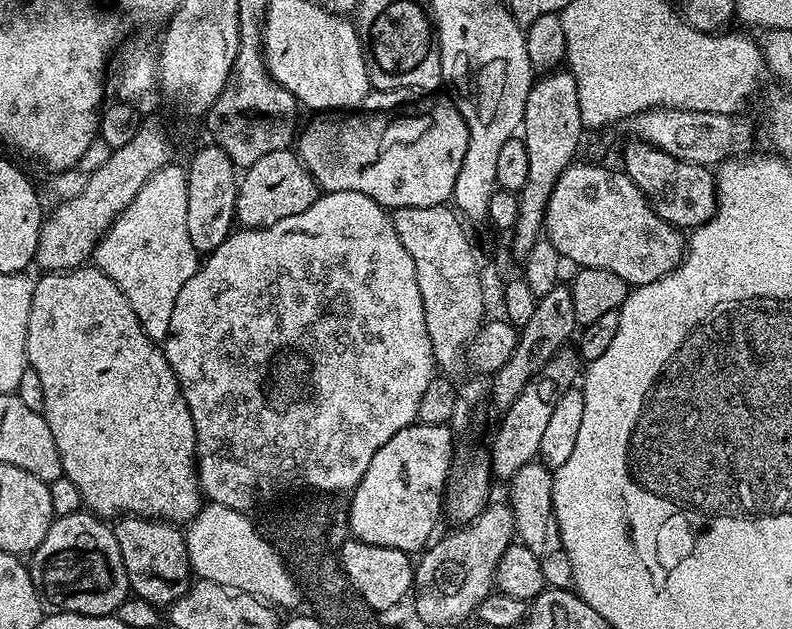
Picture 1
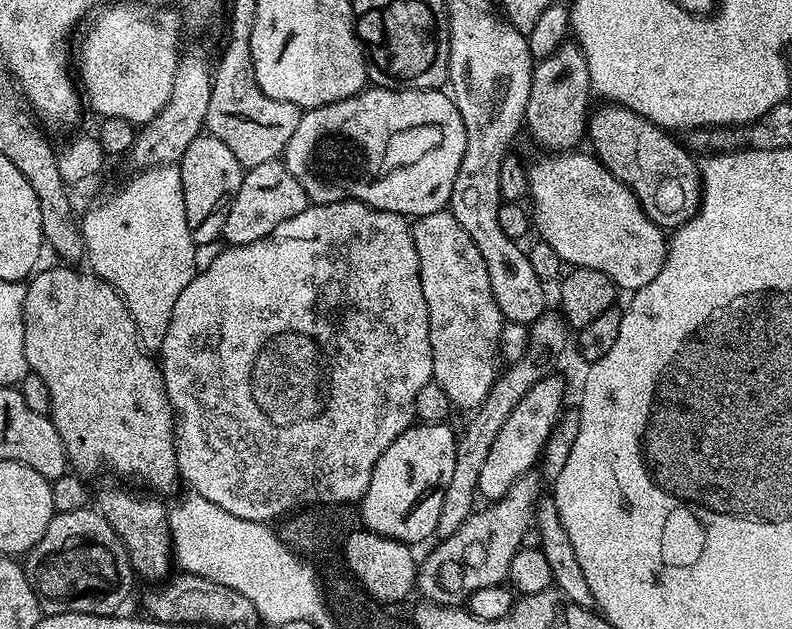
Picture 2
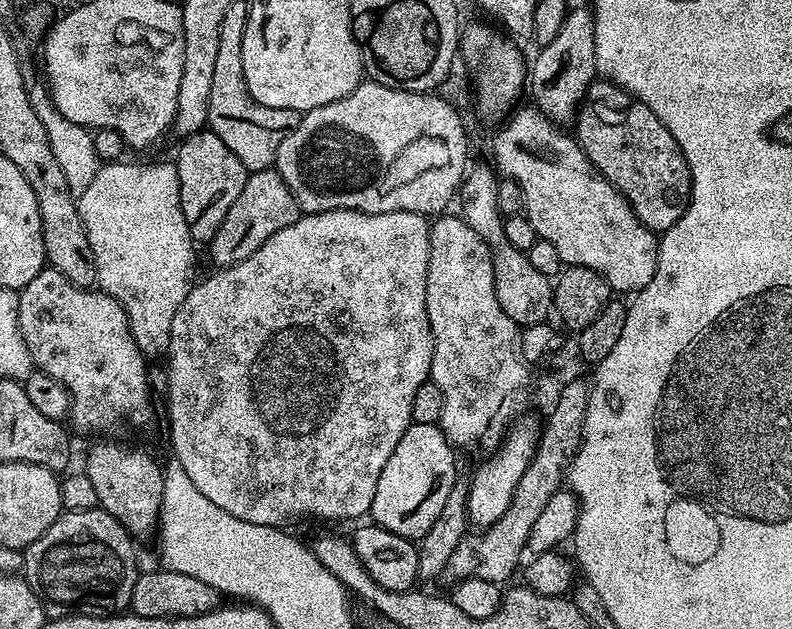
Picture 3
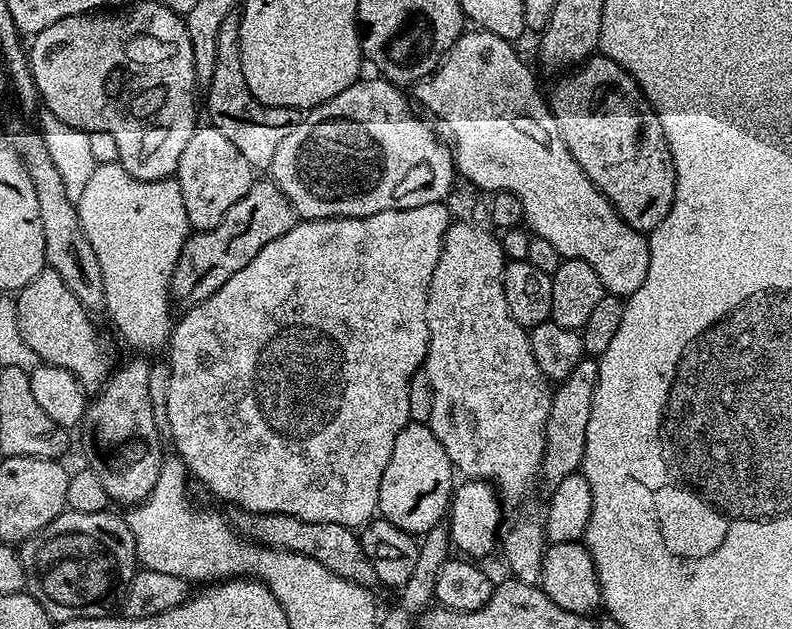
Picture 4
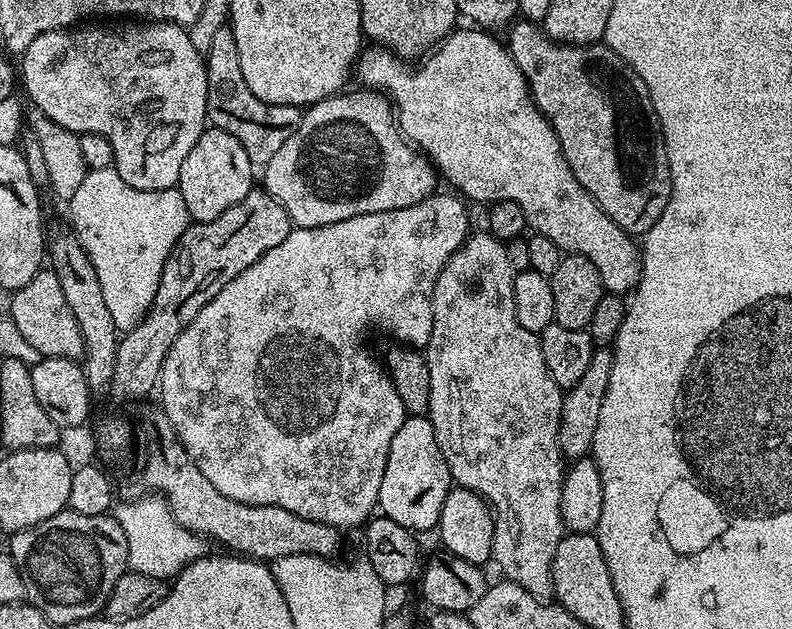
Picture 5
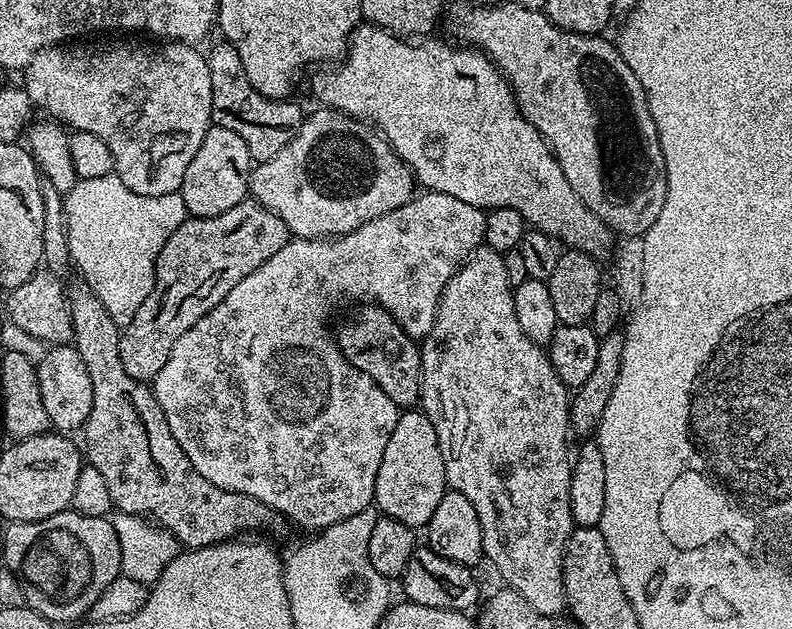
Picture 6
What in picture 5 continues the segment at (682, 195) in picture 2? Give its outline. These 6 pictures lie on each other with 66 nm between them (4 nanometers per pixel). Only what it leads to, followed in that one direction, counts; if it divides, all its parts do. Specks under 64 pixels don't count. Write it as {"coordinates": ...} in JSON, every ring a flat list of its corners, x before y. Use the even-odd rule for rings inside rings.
{"coordinates":[[526,19,513,23,510,31,512,33,509,34,508,40,506,39,508,53,514,58,518,70,522,70,522,74,528,79,528,88,532,91,532,100,538,106,540,113,550,122,550,126,562,146,562,154,566,158,574,178,578,178,582,190,586,190,586,194,590,194,590,198,594,198,594,202,598,202,598,206,603,212,610,218,614,218,614,222,618,222,618,226,622,226,622,230,626,230,630,234,648,232,650,226,654,226,654,222,658,222,658,218,662,218,662,210,666,210,666,202,670,202,672,182,668,179,668,159,663,147,656,146,656,149,653,150,652,164,650,161,644,160,644,132,655,133,658,128,656,113,652,111,652,103,646,90,646,82,642,82,642,78,638,78,638,74,634,74,632,67,625,64,622,58,618,58,618,54,614,54,614,50,610,50,603,43,561,44,559,40,550,39,539,23]]}

